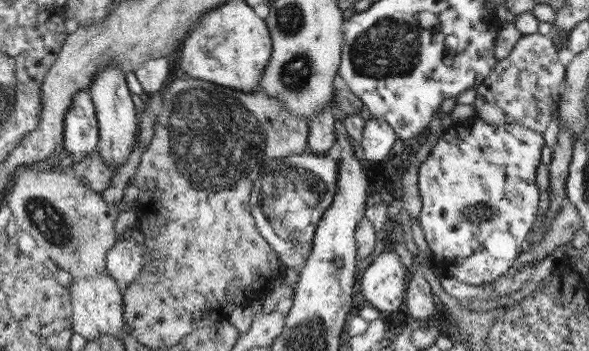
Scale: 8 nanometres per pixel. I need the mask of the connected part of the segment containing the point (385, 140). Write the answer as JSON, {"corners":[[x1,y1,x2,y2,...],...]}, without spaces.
{"corners":[[374,119,365,121,362,148,366,159,370,161,380,161,387,159,386,154,396,142,395,130,387,124,387,121]]}

